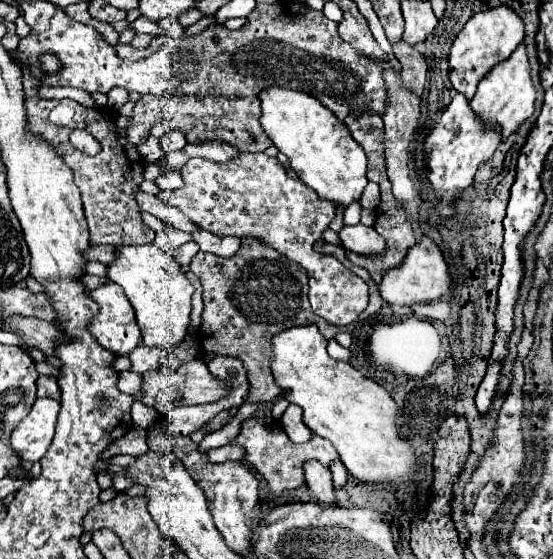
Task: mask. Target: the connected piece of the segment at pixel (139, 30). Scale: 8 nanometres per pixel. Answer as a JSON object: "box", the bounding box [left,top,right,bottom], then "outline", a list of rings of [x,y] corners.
{"box":[132,16,162,36],"outline":[[[139,16],[135,20],[135,27],[132,27],[137,34],[150,34],[152,36],[158,36],[162,33],[162,30],[158,27],[158,25],[149,20],[149,18],[145,18],[145,16]]]}

